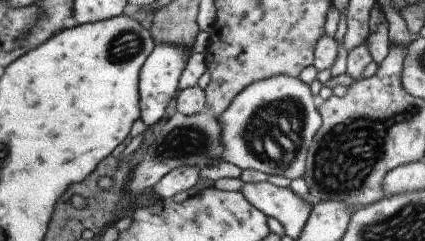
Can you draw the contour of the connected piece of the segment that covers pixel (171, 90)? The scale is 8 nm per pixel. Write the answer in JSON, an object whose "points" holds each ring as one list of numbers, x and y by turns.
{"points":[[154,43,153,50,149,53,149,56,145,57,145,62,138,72,138,108,140,119,147,127,162,118,167,104,179,91,178,80,191,53,189,48,185,48,185,46]]}

